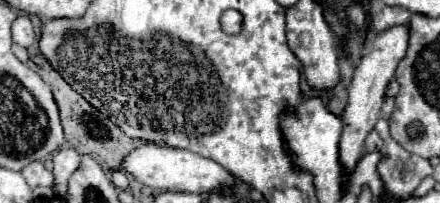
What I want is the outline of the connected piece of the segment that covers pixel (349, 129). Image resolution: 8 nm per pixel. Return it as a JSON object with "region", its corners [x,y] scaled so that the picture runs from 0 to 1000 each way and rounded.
{"region":[[[923,128],[882,138],[850,187],[845,256],[823,286],[818,325],[805,355],[800,414],[791,433],[791,512],[786,512],[782,562],[777,562],[782,640],[777,640],[777,680],[773,680],[773,808],[777,808],[777,837],[786,857],[795,857],[809,828],[814,788],[823,778],[827,690],[850,640],[850,611],[864,581],[864,532],[873,502],[877,414],[895,384],[900,325],[914,296],[914,276],[923,266],[923,236],[927,236],[927,138]]]}

